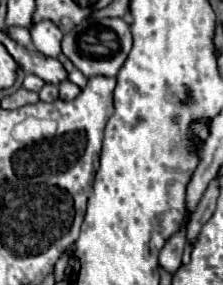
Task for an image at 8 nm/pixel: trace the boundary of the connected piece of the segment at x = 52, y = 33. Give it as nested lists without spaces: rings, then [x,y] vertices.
[[[45,20],[45,22],[39,22],[37,26],[33,26],[31,28],[31,38],[33,38],[35,48],[41,54],[51,56],[51,58],[57,58],[61,54],[63,32],[57,26],[53,26],[53,22]]]

